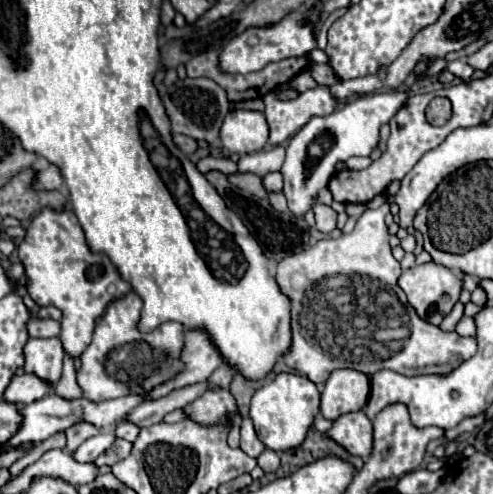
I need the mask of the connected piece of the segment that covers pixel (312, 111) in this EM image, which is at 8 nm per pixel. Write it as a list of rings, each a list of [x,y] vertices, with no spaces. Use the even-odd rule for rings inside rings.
[[[315,87],[295,99],[277,99],[275,93],[263,95],[265,119],[269,125],[269,145],[287,143],[303,125],[315,115],[329,115],[335,111],[335,99],[327,87]]]

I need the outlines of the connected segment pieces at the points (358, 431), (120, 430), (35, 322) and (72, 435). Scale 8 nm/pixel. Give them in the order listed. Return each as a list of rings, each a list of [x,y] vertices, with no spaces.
[[[363,411],[341,415],[325,435],[343,445],[351,455],[363,459],[367,459],[373,449],[373,427]]]
[[[123,419],[117,424],[115,435],[117,438],[122,438],[133,443],[137,439],[137,435],[139,435],[139,427]]]
[[[29,319],[27,323],[31,337],[57,337],[61,331],[61,323],[55,319]]]
[[[77,423],[73,427],[69,427],[69,431],[65,431],[67,435],[67,451],[69,453],[75,453],[75,449],[87,439],[87,437],[93,437],[97,435],[99,429],[97,427],[89,427],[89,423]]]

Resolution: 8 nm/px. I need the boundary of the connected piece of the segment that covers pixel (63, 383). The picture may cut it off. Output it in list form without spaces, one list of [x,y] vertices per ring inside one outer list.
[[[69,355],[65,357],[63,377],[61,377],[61,381],[57,383],[55,393],[65,395],[65,399],[75,399],[75,397],[81,397],[81,395],[83,395],[81,389],[77,387],[75,361],[73,361]]]

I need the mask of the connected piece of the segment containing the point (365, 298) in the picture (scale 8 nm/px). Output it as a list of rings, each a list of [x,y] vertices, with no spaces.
[[[389,203],[379,209],[365,209],[357,219],[353,233],[339,239],[321,239],[315,245],[291,253],[277,263],[277,283],[285,295],[291,297],[291,329],[293,345],[283,355],[283,361],[311,379],[315,385],[323,385],[325,379],[335,369],[351,367],[361,373],[373,375],[381,369],[389,369],[401,375],[429,375],[429,373],[449,373],[461,361],[471,359],[477,353],[475,337],[461,337],[455,331],[441,331],[437,325],[423,321],[417,311],[409,305],[403,289],[397,285],[401,275],[399,261],[391,255],[389,231],[385,225],[385,215],[389,213]]]

